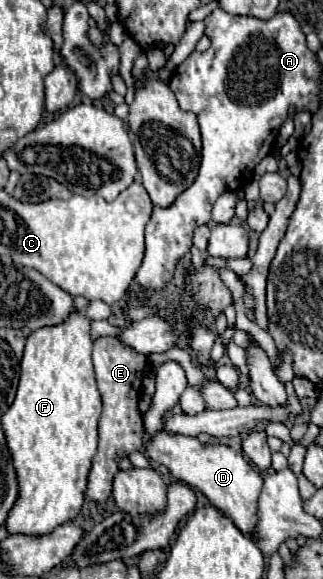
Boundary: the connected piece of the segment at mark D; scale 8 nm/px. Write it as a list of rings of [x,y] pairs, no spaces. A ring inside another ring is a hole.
[[[161,430],[157,436],[149,440],[147,454],[151,460],[167,466],[177,480],[203,492],[209,498],[209,502],[223,514],[227,514],[243,534],[255,536],[257,500],[263,488],[263,474],[255,466],[251,466],[241,454],[223,444],[203,446],[197,438],[171,436],[165,430]]]

